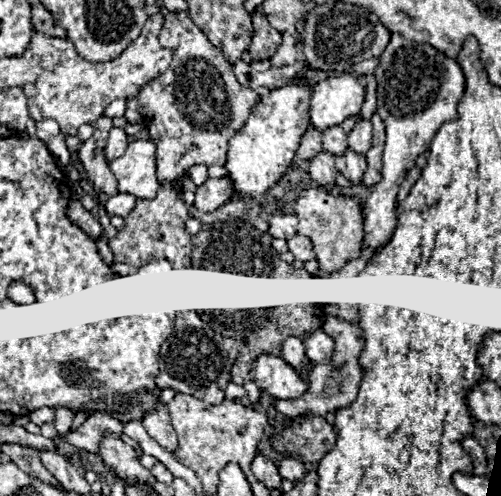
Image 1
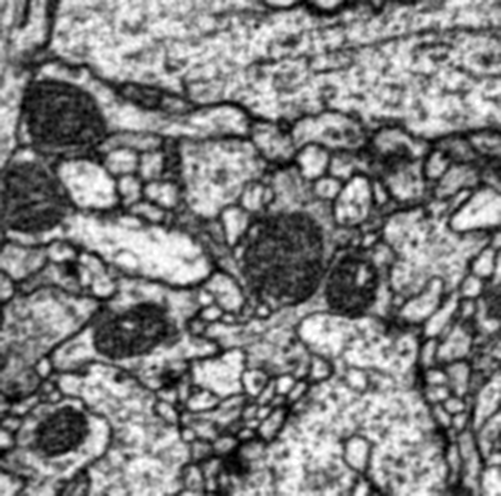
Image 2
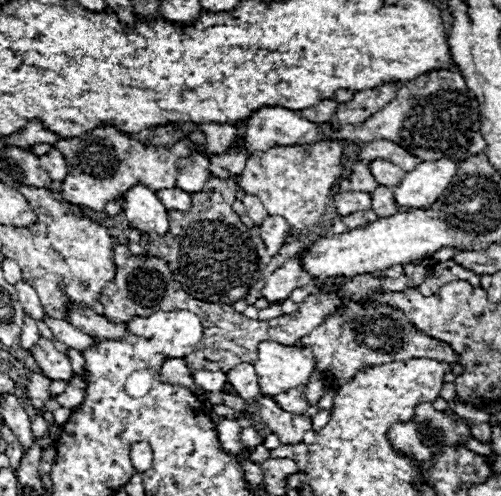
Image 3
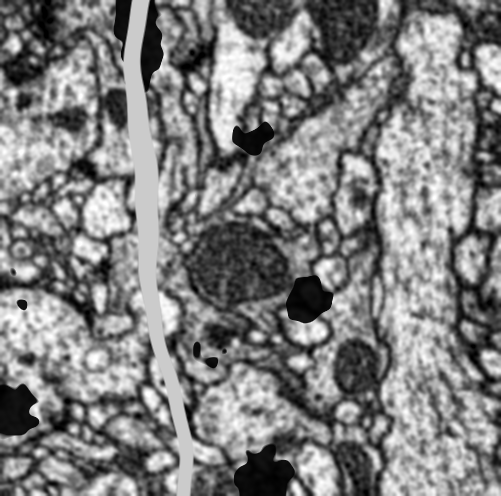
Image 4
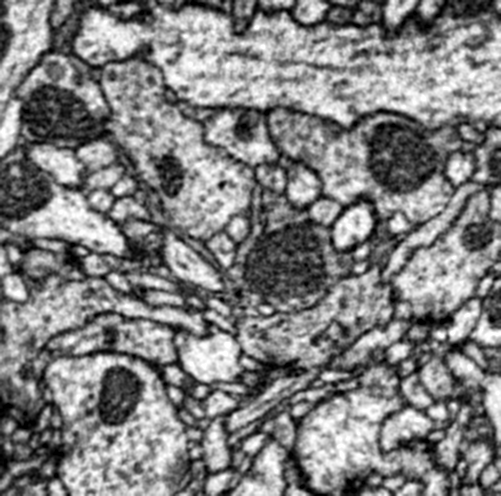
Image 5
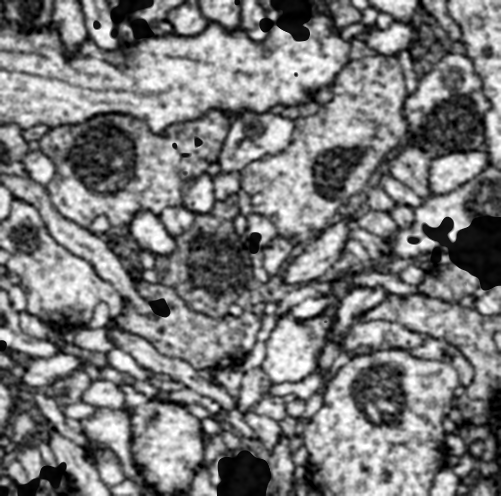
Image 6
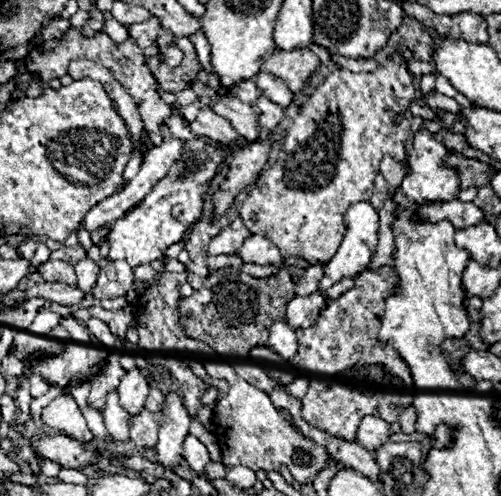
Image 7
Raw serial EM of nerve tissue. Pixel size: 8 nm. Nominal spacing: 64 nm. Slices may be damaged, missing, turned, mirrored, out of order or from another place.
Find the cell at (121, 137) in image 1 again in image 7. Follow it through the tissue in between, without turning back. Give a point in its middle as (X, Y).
(86, 271)

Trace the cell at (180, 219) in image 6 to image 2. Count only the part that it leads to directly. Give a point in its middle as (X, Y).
(328, 187)

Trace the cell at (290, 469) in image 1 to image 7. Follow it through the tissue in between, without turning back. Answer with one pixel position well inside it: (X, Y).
(372, 431)

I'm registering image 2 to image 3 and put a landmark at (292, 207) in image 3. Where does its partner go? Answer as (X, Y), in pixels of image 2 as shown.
(214, 204)

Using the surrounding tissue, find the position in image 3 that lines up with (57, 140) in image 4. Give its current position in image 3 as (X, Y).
(359, 407)

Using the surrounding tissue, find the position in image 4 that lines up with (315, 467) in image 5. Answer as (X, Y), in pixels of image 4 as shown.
(4, 313)

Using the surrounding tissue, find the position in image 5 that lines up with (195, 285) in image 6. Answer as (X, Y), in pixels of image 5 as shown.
(310, 286)

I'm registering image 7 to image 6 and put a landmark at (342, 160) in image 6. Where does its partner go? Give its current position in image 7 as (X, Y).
(324, 151)

